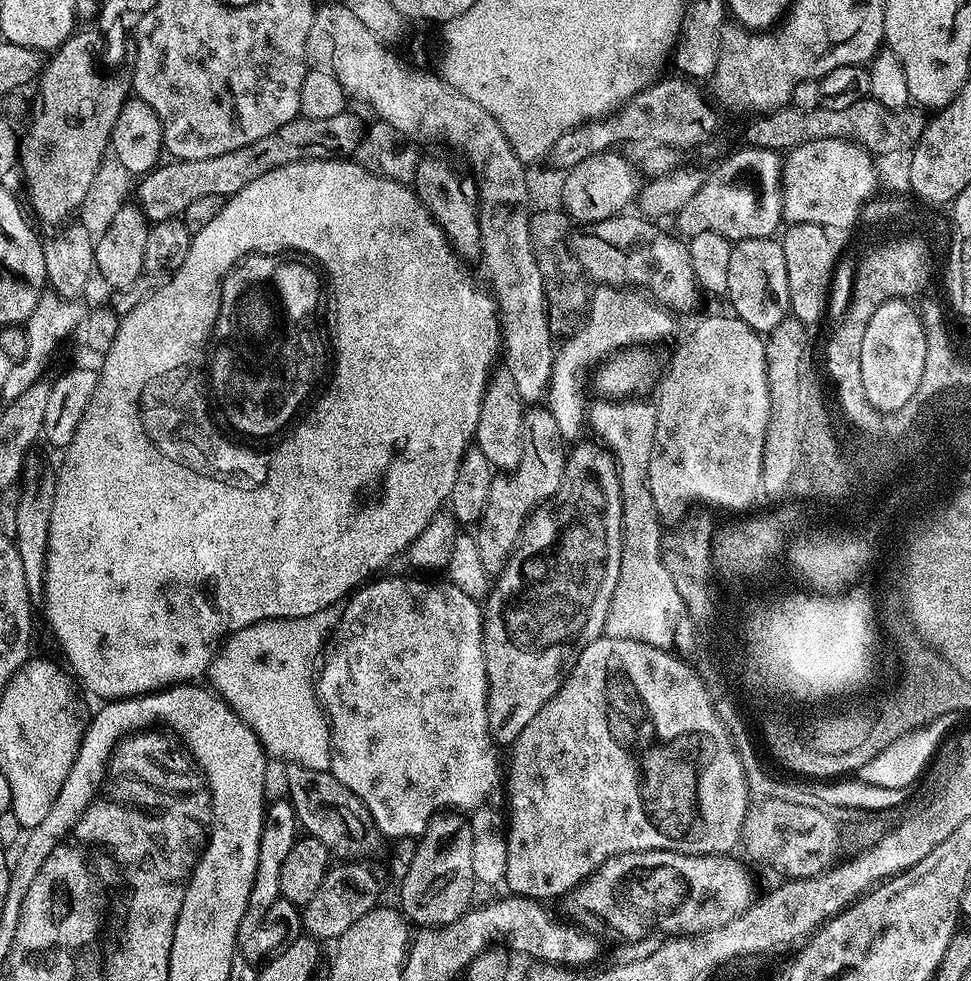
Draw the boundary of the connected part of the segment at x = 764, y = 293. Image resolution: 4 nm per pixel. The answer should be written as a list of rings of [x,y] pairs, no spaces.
[[[750,238],[733,243],[730,250],[730,271],[726,278],[726,299],[732,303],[731,311],[747,328],[757,334],[769,334],[779,323],[789,317],[790,285],[786,283],[786,254],[776,238]]]

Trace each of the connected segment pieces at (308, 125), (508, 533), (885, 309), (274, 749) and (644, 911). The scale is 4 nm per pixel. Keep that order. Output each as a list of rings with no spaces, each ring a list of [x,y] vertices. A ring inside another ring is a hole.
[[[351,110],[334,114],[334,118],[317,120],[297,118],[286,122],[286,126],[274,130],[274,134],[266,134],[266,138],[258,138],[258,142],[250,146],[230,150],[230,154],[218,154],[214,158],[201,160],[168,162],[172,164],[161,163],[141,179],[144,181],[141,182],[135,199],[149,221],[180,218],[183,217],[186,206],[194,202],[194,198],[206,198],[206,194],[227,198],[250,186],[254,178],[262,178],[262,174],[270,174],[270,170],[301,164],[304,160],[352,158],[359,148],[360,120]]]
[[[541,406],[532,413],[527,413],[526,428],[530,436],[532,432],[533,444],[523,445],[515,468],[507,474],[493,475],[488,487],[485,512],[480,515],[478,527],[474,532],[482,566],[486,566],[489,574],[502,570],[517,545],[524,521],[538,504],[555,495],[562,482],[566,452],[565,449],[560,449],[561,441],[554,435],[559,430],[558,421],[552,419],[552,413],[547,407]]]
[[[904,298],[882,302],[882,306],[874,310],[870,326],[866,326],[862,386],[868,402],[876,400],[880,408],[896,408],[896,404],[910,402],[922,380],[928,342],[926,324],[908,304],[911,303]]]
[[[333,606],[302,618],[259,620],[232,633],[212,659],[206,673],[206,680],[212,683],[211,691],[260,740],[261,747],[269,757],[277,756],[280,760],[286,760],[284,762],[300,764],[303,768],[313,768],[319,772],[331,769],[330,725],[314,687],[314,669],[325,651],[330,633],[339,625],[341,615],[341,609]]]
[[[623,852],[620,856],[611,856],[602,868],[596,869],[588,879],[572,889],[570,901],[572,900],[578,915],[593,916],[594,919],[601,920],[610,931],[617,932],[624,940],[648,940],[651,936],[660,936],[656,938],[677,938],[679,936],[695,938],[701,936],[703,932],[724,928],[727,923],[734,922],[736,918],[743,915],[754,903],[754,896],[752,897],[752,876],[734,857],[735,855],[732,854],[688,856],[684,852]]]

